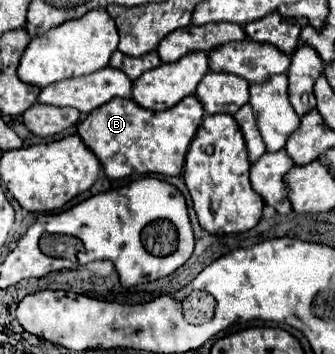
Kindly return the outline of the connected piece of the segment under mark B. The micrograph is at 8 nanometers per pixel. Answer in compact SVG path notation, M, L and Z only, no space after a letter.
M190 95L176 107L166 111L148 111L134 99L112 99L104 107L88 113L78 123L78 133L90 151L98 157L110 179L124 179L134 175L180 175L184 169L188 147L202 123L204 109L200 101Z

